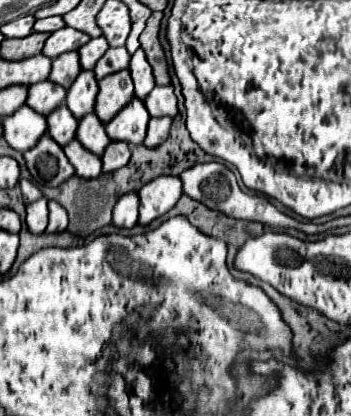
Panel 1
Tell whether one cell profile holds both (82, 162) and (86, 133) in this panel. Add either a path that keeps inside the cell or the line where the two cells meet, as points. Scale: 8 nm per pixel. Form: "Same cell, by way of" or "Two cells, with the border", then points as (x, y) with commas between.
Two cells, with the border (74, 138), (77, 141), (80, 141), (81, 145), (84, 145), (84, 148), (88, 149), (91, 153), (101, 156)

